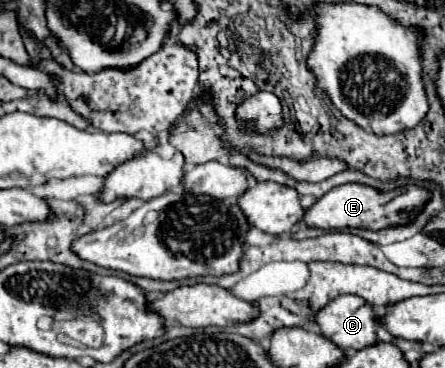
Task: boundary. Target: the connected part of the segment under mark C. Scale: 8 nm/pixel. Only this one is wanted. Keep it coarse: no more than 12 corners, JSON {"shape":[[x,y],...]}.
{"shape":[[346,294],[318,310],[322,334],[342,350],[378,342],[372,304]]}

